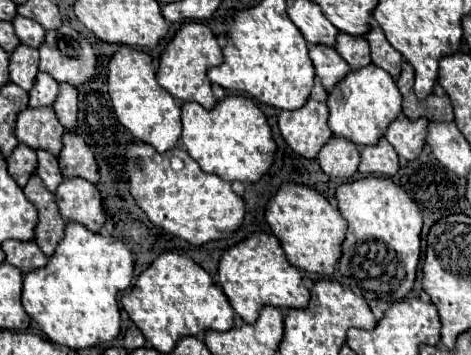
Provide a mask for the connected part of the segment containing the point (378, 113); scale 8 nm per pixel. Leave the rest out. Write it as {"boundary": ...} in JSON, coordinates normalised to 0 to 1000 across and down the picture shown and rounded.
{"boundary":[[[779,183],[762,200],[745,200],[720,239],[711,239],[694,273],[694,296],[703,313],[699,358],[711,386],[728,386],[754,408],[796,408],[817,380],[817,363],[826,363],[826,352],[851,324],[851,262],[822,200],[800,183]]]}

